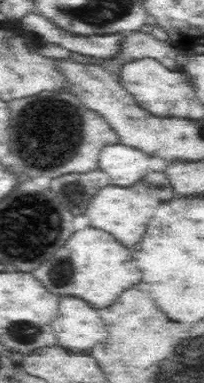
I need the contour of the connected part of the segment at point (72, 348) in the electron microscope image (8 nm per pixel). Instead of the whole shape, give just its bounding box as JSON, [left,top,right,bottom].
[53,298,106,354]

